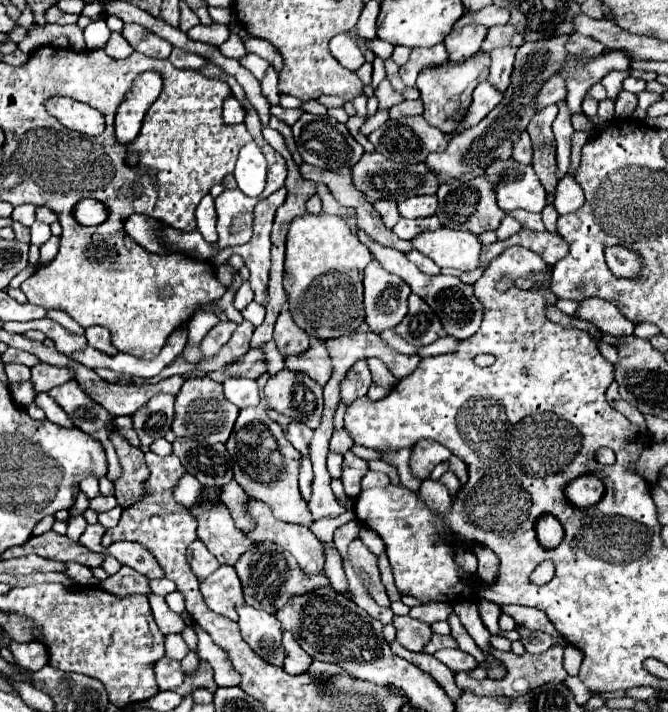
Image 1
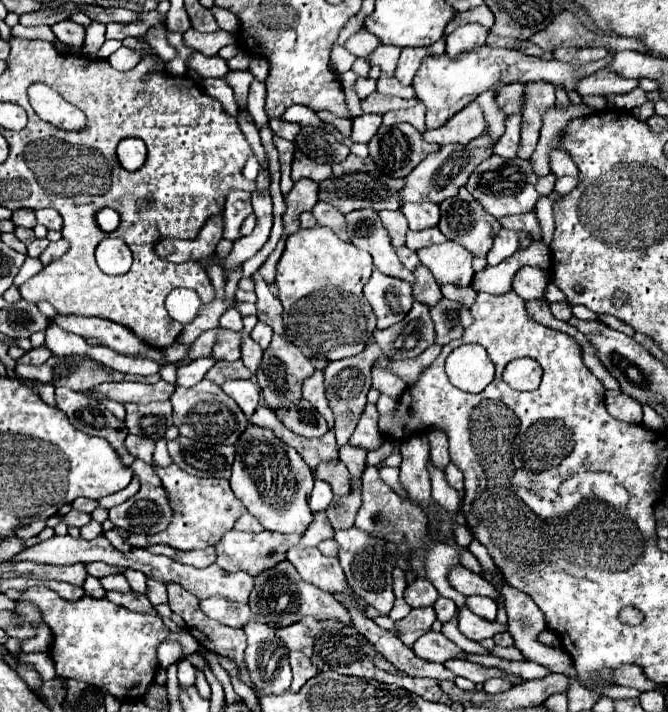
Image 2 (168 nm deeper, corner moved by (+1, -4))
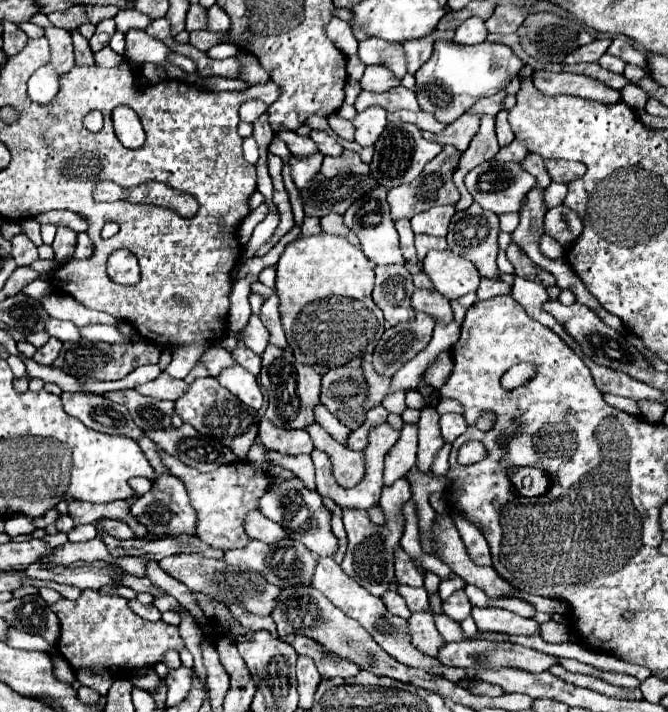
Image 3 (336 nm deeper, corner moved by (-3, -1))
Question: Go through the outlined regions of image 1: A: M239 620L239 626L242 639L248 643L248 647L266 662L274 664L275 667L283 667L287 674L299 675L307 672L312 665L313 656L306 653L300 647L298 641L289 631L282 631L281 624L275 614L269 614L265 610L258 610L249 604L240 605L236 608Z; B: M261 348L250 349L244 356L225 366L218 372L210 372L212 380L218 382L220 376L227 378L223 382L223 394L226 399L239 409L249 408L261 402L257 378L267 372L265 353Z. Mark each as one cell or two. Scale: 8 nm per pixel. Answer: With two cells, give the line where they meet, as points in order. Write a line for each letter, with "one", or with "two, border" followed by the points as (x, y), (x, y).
A: two, border (283, 631), (281, 637), (281, 645), (284, 651), (283, 666)
B: two, border (227, 379), (233, 376), (240, 376), (255, 380)

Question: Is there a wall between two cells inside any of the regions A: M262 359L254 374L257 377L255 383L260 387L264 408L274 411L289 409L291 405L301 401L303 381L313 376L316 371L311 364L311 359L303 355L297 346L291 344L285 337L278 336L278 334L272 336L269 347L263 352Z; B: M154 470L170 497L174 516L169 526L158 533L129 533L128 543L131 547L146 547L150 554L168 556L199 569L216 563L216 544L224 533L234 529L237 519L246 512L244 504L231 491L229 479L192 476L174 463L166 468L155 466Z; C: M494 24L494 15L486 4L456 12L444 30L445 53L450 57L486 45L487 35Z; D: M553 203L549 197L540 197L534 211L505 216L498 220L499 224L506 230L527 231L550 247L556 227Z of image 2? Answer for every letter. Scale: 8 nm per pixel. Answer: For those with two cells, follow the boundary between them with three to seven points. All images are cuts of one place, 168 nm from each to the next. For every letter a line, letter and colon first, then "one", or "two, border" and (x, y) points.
A: one
B: two, border (215, 545), (212, 544), (193, 549), (177, 549), (165, 543), (152, 543), (146, 547)
C: two, border (489, 29), (478, 22), (469, 22), (457, 27), (446, 37)
D: two, border (534, 211), (534, 216), (541, 232), (540, 238)

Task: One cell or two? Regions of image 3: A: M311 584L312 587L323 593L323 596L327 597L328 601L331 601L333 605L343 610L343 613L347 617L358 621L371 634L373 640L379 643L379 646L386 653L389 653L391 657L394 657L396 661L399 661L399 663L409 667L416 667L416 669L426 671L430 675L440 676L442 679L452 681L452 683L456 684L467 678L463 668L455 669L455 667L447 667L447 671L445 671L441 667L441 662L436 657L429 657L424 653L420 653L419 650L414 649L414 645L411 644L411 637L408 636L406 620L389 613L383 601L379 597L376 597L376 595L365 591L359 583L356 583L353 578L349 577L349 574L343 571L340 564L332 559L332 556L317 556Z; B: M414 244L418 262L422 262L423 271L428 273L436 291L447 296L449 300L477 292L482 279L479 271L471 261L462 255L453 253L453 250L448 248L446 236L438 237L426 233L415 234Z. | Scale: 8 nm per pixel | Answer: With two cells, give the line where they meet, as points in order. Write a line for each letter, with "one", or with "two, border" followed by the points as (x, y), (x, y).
A: one
B: two, border (448, 248), (432, 248), (426, 253), (422, 261)

